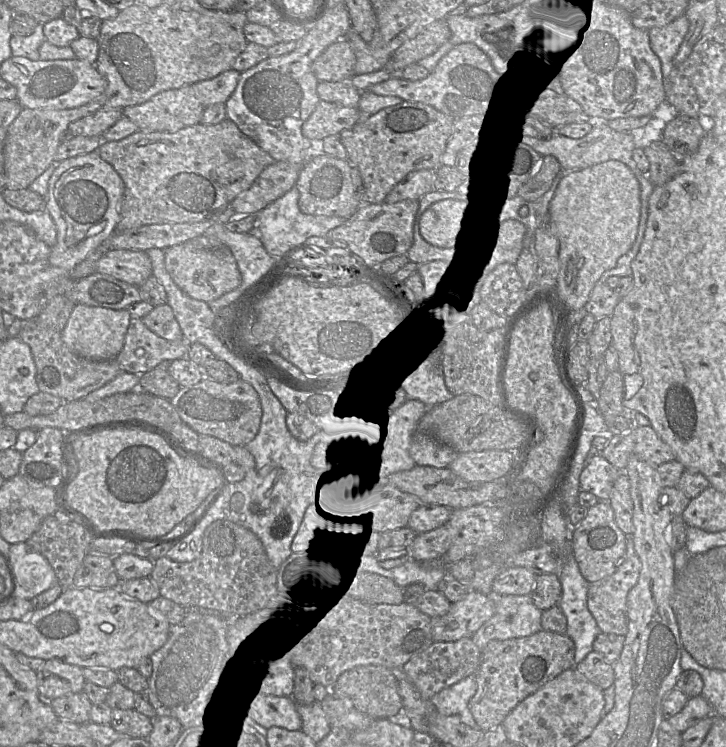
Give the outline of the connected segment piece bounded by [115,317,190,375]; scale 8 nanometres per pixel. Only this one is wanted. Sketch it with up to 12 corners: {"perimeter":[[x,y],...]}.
{"perimeter":[[132,317],[115,357],[142,375],[162,361],[187,359],[190,343],[168,341]]}

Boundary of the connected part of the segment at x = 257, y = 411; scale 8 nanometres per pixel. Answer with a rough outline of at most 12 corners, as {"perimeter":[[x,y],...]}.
{"perimeter":[[205,377],[169,401],[199,435],[245,447],[260,397],[243,380]]}

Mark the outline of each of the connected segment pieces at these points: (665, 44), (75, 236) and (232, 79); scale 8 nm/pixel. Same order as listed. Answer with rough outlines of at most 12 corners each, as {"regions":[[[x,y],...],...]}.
{"regions":[[[681,15],[647,30],[664,77],[674,67],[688,19]],[[98,150],[56,163],[45,196],[71,272],[114,233],[123,180]],[[232,68],[192,86],[205,107],[225,104],[238,85]]]}

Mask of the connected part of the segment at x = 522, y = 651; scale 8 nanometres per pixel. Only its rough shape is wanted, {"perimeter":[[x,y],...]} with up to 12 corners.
{"perimeter":[[567,634],[482,649],[469,701],[482,731],[574,668]]}

